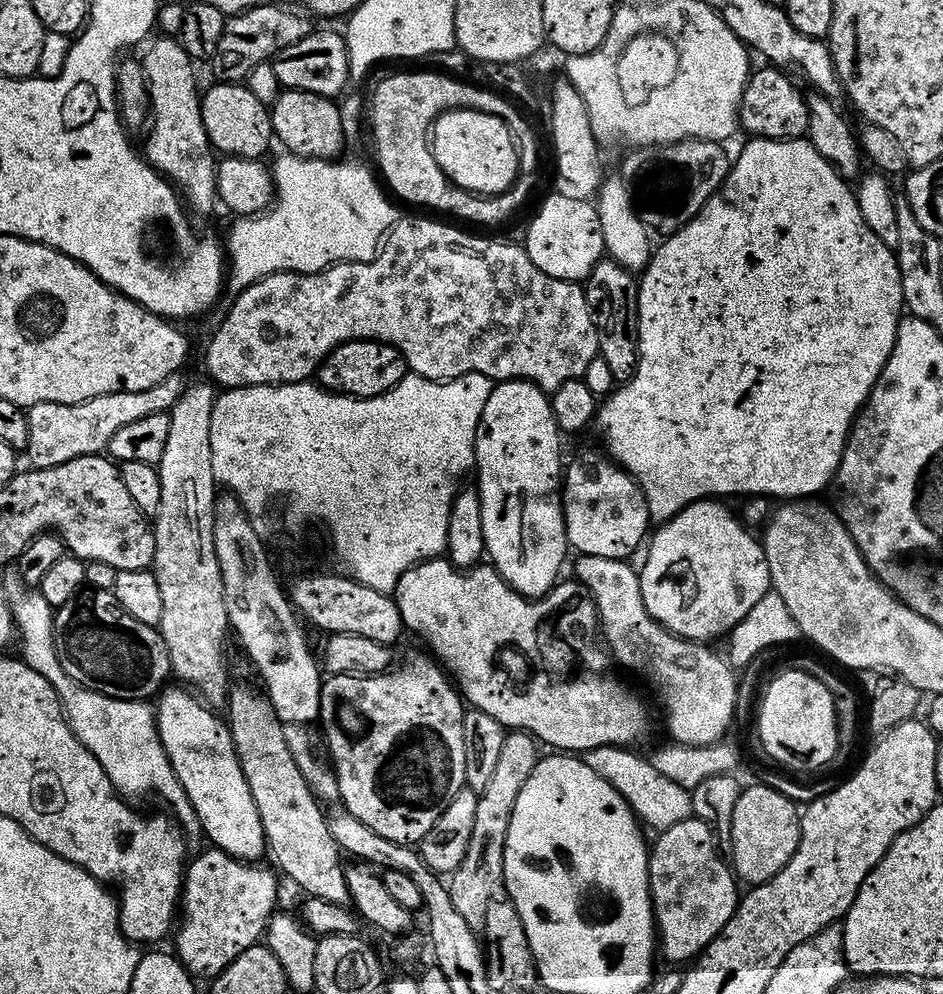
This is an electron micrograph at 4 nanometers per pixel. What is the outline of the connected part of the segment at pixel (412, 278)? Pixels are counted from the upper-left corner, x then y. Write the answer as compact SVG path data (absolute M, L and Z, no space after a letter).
M408 216L405 218L397 219L396 223L392 225L386 239L383 241L382 247L374 260L345 260L342 264L332 264L328 268L323 268L321 272L275 272L269 276L262 277L261 280L255 280L253 284L241 287L240 292L236 296L236 301L228 308L228 313L224 316L224 321L216 328L216 333L212 336L212 341L208 344L208 350L204 354L204 368L208 371L207 379L213 385L219 386L221 389L227 390L230 388L249 388L251 384L298 384L309 379L308 376L317 371L320 365L327 360L328 356L340 344L345 344L351 340L381 340L384 344L392 344L401 352L405 358L407 367L411 369L415 375L422 378L430 378L431 380L453 380L462 374L470 374L477 372L483 376L488 376L493 382L502 380L528 380L531 384L536 384L543 392L551 393L558 390L558 386L562 386L562 382L581 379L587 375L586 370L589 368L592 360L596 360L599 355L597 328L593 324L592 315L589 312L589 304L586 302L585 292L583 285L573 280L566 280L562 278L554 278L550 274L546 274L542 270L538 270L538 266L534 266L534 262L530 262L528 251L524 249L519 243L516 244L503 244L500 240L487 240L484 236L471 236L468 232L463 232L460 228L451 228L448 224L443 224L440 220L427 220L424 216Z

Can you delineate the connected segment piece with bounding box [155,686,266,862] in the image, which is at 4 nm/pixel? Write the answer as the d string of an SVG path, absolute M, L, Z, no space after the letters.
M165 687L159 693L160 704L155 705L156 729L170 766L194 806L201 833L205 837L208 835L215 847L234 858L259 861L259 856L266 852L262 818L258 818L254 794L250 794L250 786L246 786L236 747L232 745L232 731L187 687L172 687Z

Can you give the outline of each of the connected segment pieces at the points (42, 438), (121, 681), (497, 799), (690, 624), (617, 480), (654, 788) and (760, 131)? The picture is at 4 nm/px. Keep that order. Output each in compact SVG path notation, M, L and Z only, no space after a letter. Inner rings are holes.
M171 372L162 382L141 392L115 392L105 396L95 396L83 400L81 404L59 404L58 402L38 402L27 409L28 447L31 467L45 468L70 462L70 458L95 456L108 447L114 433L122 430L129 422L138 418L150 418L150 414L168 412L176 404L176 399L184 392L186 380L180 372Z
M106 588L82 590L73 600L55 609L52 637L56 643L58 662L62 662L62 670L66 670L66 674L70 674L70 678L74 678L74 682L83 688L101 692L115 700L151 701L173 675L170 654L166 650L166 642L160 637L159 627L138 622L138 618L130 618L130 614L122 610L118 598Z
M509 731L502 742L502 751L498 754L494 774L490 774L486 790L478 793L474 825L466 848L466 856L448 880L451 902L474 932L483 931L486 907L494 898L496 884L498 886L503 879L505 840L509 832L514 802L518 802L518 794L522 786L526 786L526 778L530 778L537 760L541 759L542 752L539 750L541 751L536 737L530 733Z
M716 498L696 500L674 518L659 525L647 541L644 565L638 568L646 610L662 627L687 640L712 642L723 632L724 635L731 633L737 622L750 614L750 606L769 592L772 583L763 543L757 537L755 540L747 532L745 521L724 504L727 503Z
M584 452L562 472L564 525L569 545L577 553L622 560L645 543L650 532L644 491L611 459ZM604 459L604 460L603 460ZM645 535L645 536L644 536ZM577 548L577 549L576 549Z
M603 744L583 752L582 759L586 766L590 766L590 770L594 770L594 774L598 774L598 778L610 782L610 786L614 786L614 790L622 794L637 821L645 829L663 830L674 826L674 822L682 822L693 815L691 791L656 770L647 755L639 756L632 751L636 750L618 744Z
M763 66L751 73L744 87L744 93L740 99L740 110L738 113L738 124L741 129L745 128L752 138L762 140L790 140L800 138L808 131L808 102L805 93L800 93L792 85L792 80L788 76L783 76L781 69L776 66Z

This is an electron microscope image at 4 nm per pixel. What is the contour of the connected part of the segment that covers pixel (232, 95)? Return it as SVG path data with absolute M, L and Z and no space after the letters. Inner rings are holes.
M216 82L213 85L213 88L205 87L200 97L202 122L213 149L224 156L260 160L263 152L274 144L269 105L258 102L258 98L250 94L247 83Z

